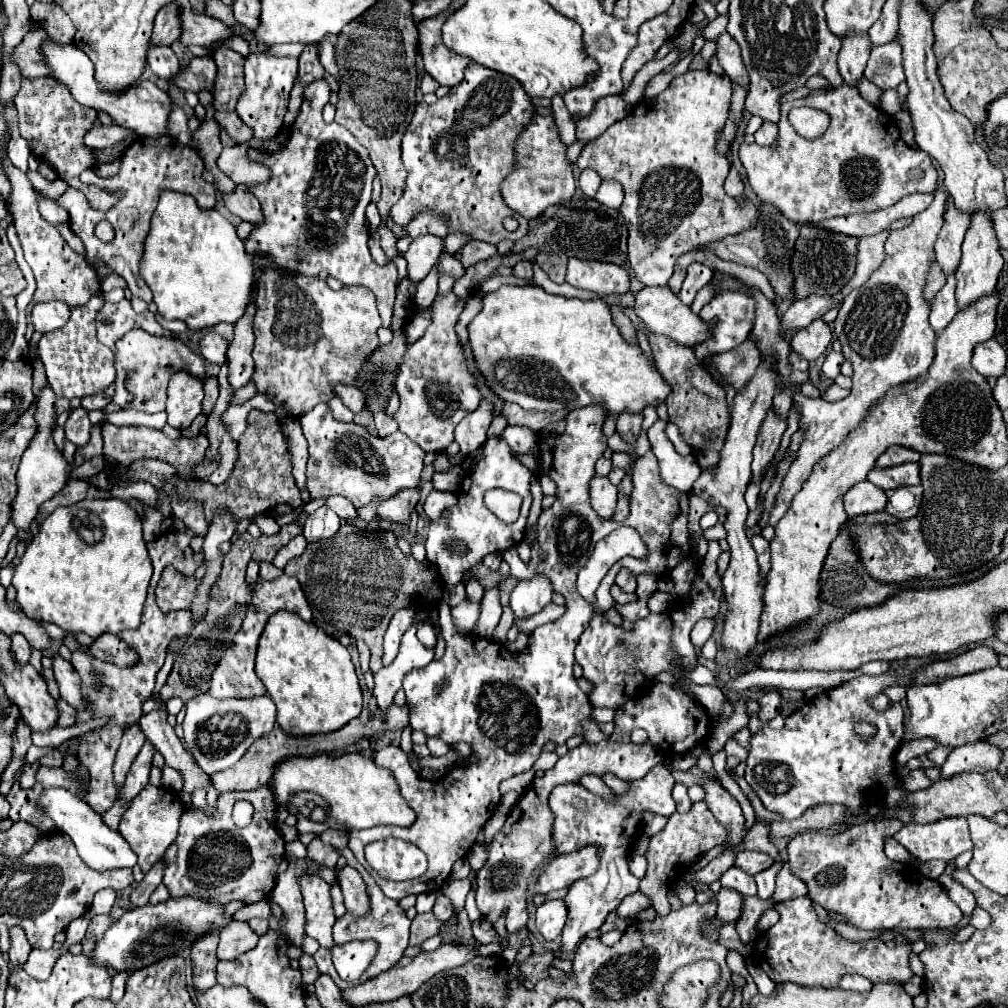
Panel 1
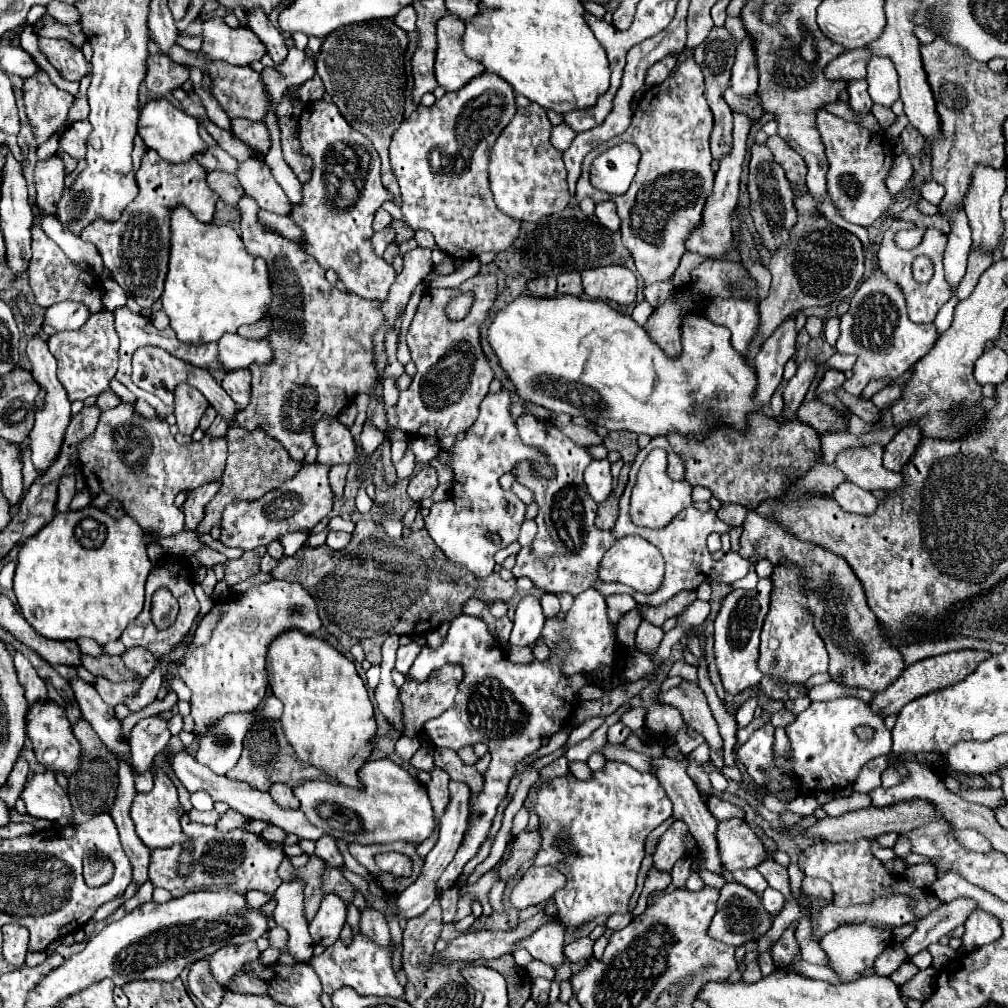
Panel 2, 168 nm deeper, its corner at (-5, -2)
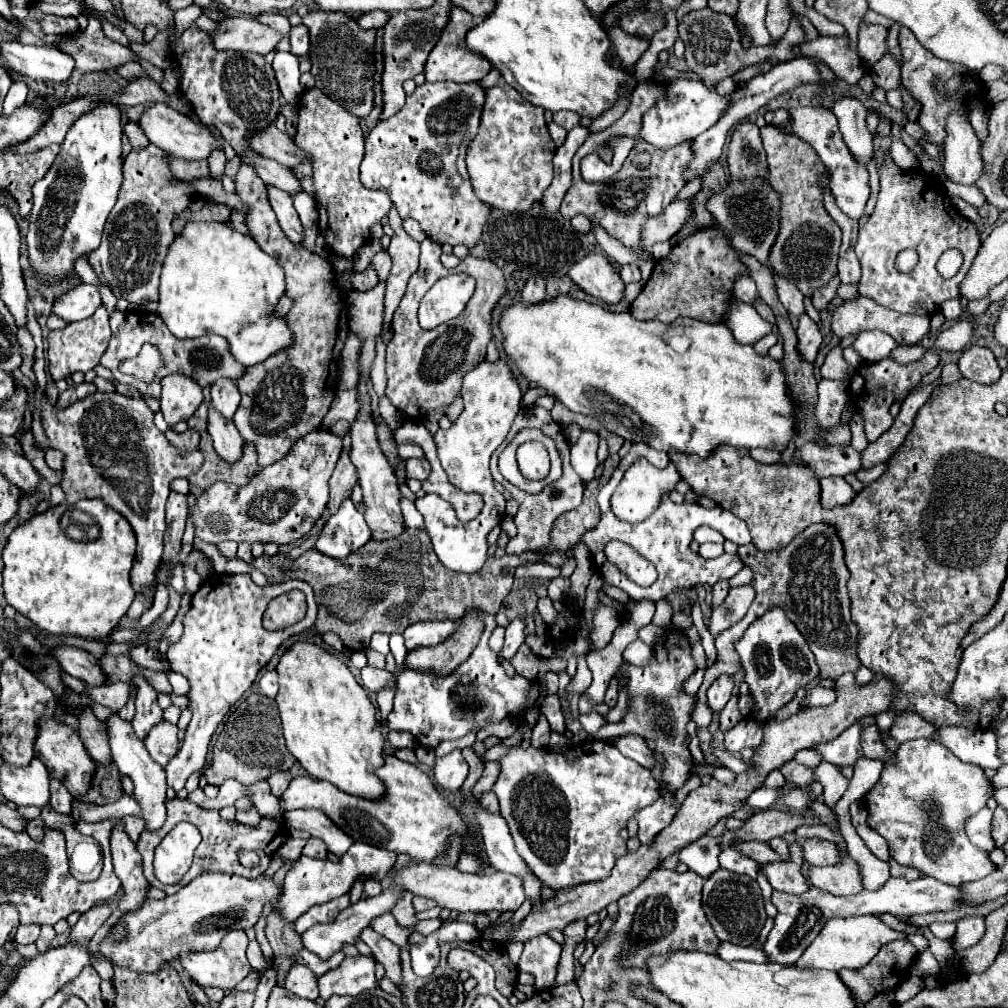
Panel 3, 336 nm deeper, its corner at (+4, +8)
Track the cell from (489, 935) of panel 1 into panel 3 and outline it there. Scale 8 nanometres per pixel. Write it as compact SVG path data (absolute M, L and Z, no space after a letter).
M540 934L524 942L524 952L518 962L518 968L522 972L532 972L536 976L536 990L550 990L556 980L560 952L562 946L558 942L554 942L548 934Z

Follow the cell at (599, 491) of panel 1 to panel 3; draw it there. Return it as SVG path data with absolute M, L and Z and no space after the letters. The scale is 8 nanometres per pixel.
M582 432L578 442L572 446L572 466L584 482L590 482L594 478L594 470L598 466L596 450L598 450L598 434L594 432Z

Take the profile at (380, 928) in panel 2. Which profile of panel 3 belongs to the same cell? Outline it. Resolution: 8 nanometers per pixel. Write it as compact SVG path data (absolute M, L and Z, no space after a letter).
M364 928L364 930L360 932L360 940L364 940L364 942L370 946L374 958L376 958L380 964L384 964L386 976L388 976L396 986L400 986L400 980L402 980L400 948L398 948L394 942L390 942L388 938L376 934L372 928Z

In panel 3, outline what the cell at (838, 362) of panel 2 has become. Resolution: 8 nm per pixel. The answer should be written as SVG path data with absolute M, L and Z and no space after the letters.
M872 330L858 334L852 348L862 356L862 360L876 362L876 360L884 360L896 348L896 342L886 332Z

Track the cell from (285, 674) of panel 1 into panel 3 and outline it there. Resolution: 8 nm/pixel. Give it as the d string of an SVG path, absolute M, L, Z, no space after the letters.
M296 642L282 654L276 672L280 684L276 704L290 754L316 780L326 780L360 798L380 798L384 786L372 770L384 762L384 738L376 722L376 710L348 666L316 644Z

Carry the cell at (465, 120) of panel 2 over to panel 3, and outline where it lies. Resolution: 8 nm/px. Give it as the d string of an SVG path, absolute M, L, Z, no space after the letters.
M426 82L406 98L398 114L378 122L366 138L362 184L388 192L398 214L418 220L426 236L438 244L476 246L492 212L492 206L476 198L468 174L458 170L460 144L464 136L476 136L482 110L484 88L478 82Z

